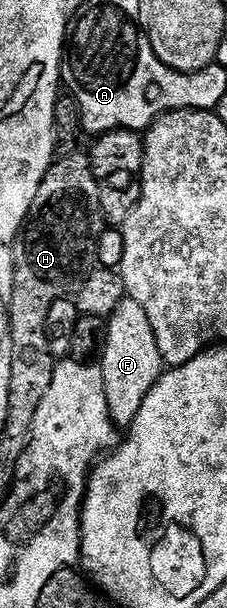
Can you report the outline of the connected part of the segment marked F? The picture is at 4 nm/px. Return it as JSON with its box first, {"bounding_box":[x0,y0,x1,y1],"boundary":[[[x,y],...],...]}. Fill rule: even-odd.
{"bounding_box":[100,296,164,430],"boundary":[[[126,296],[120,307],[116,307],[114,314],[107,320],[106,345],[100,354],[100,368],[110,417],[119,430],[129,430],[144,399],[148,399],[148,391],[156,387],[164,372],[164,362],[160,347],[156,347],[152,323],[148,323],[144,307],[140,307],[140,303],[136,303],[131,297]]]}

